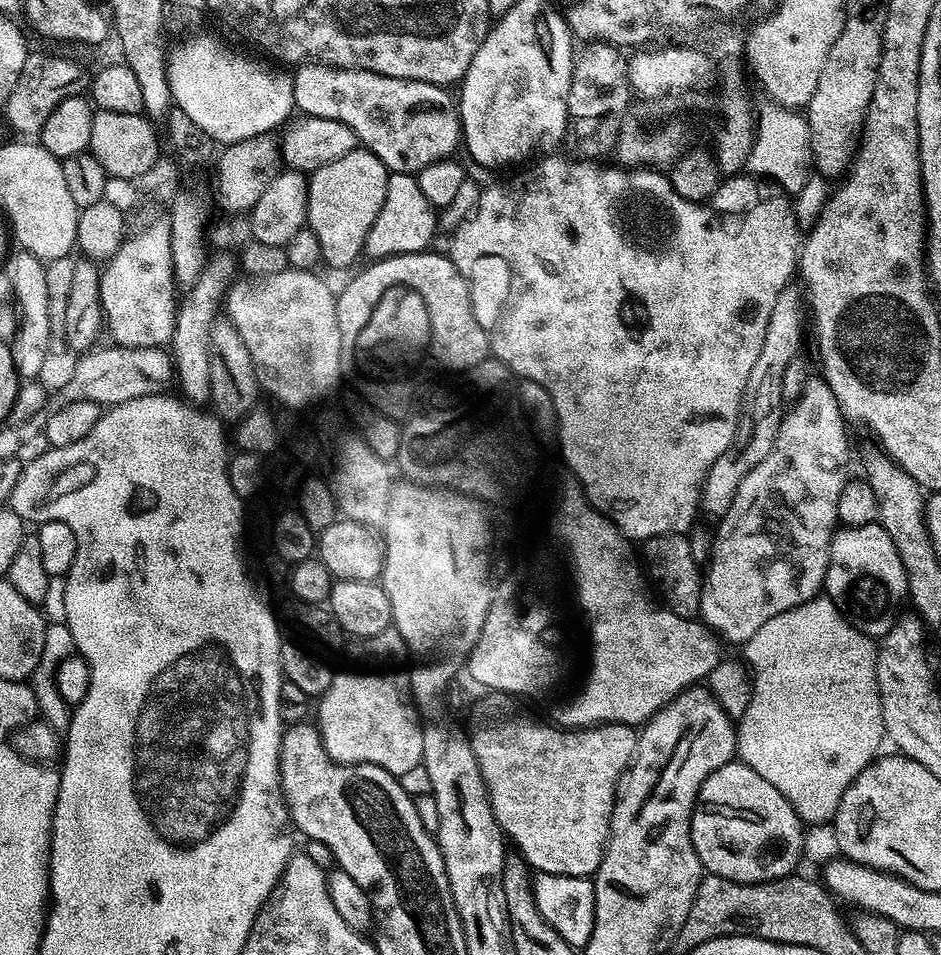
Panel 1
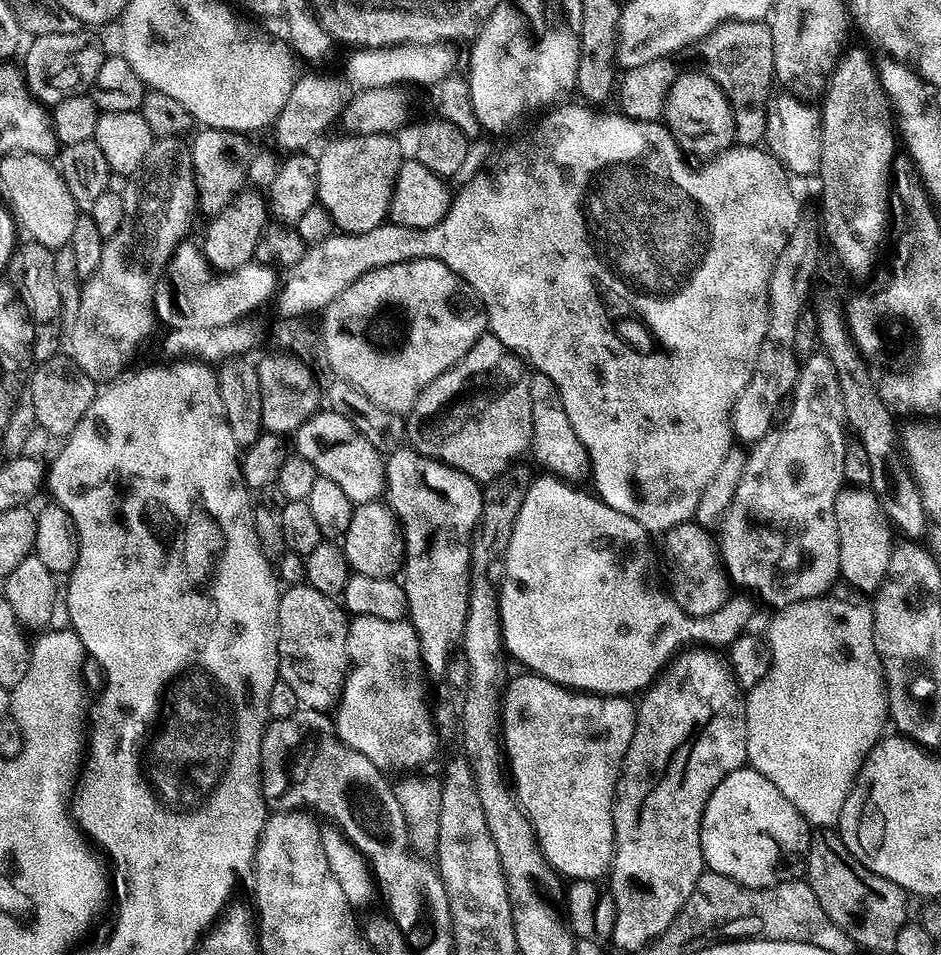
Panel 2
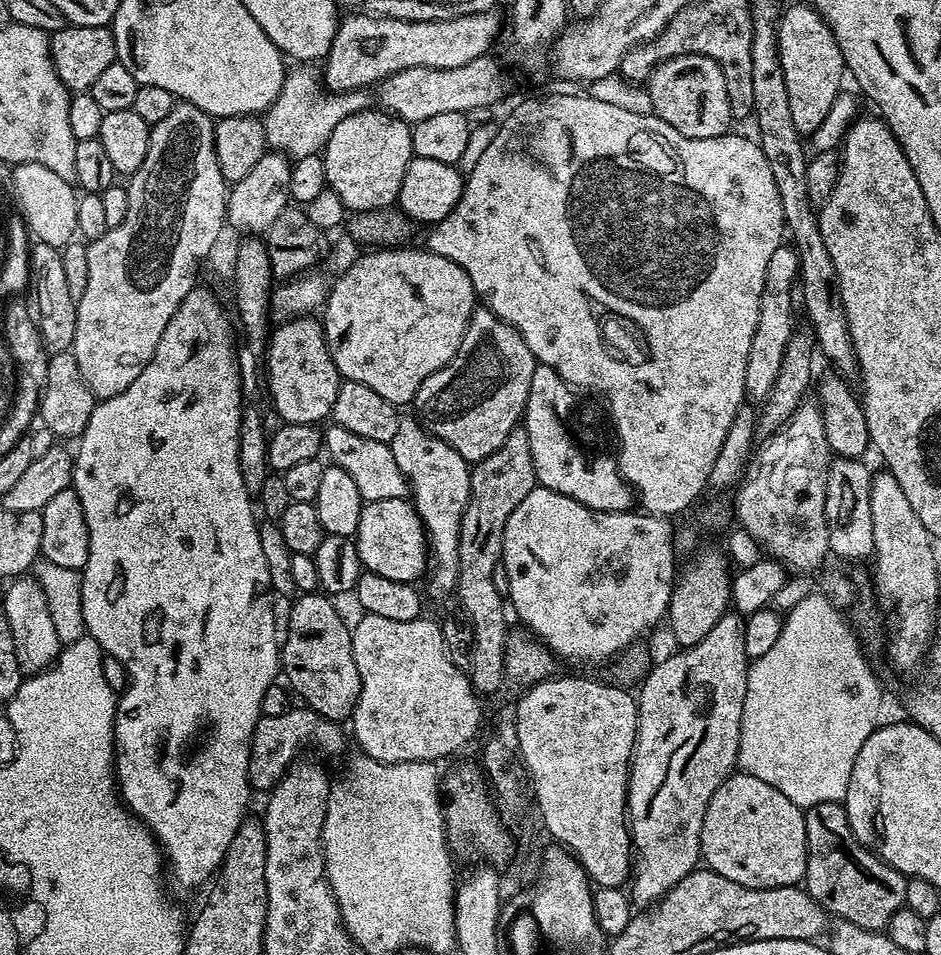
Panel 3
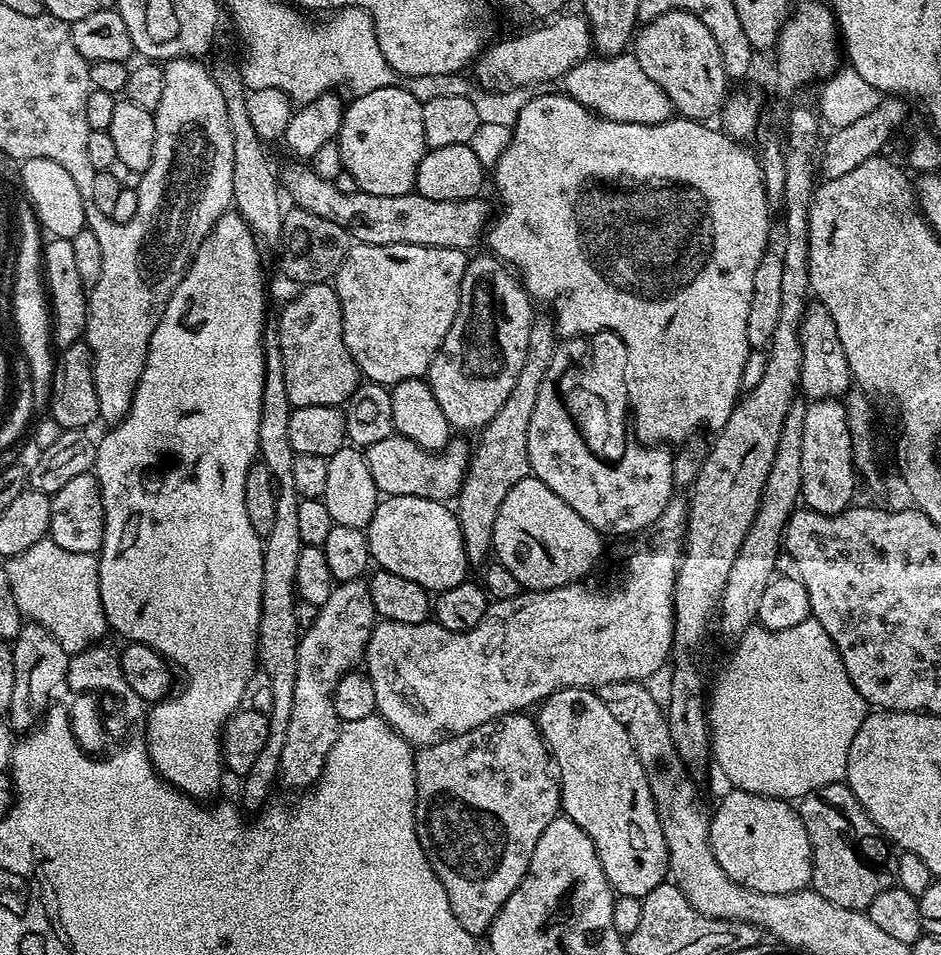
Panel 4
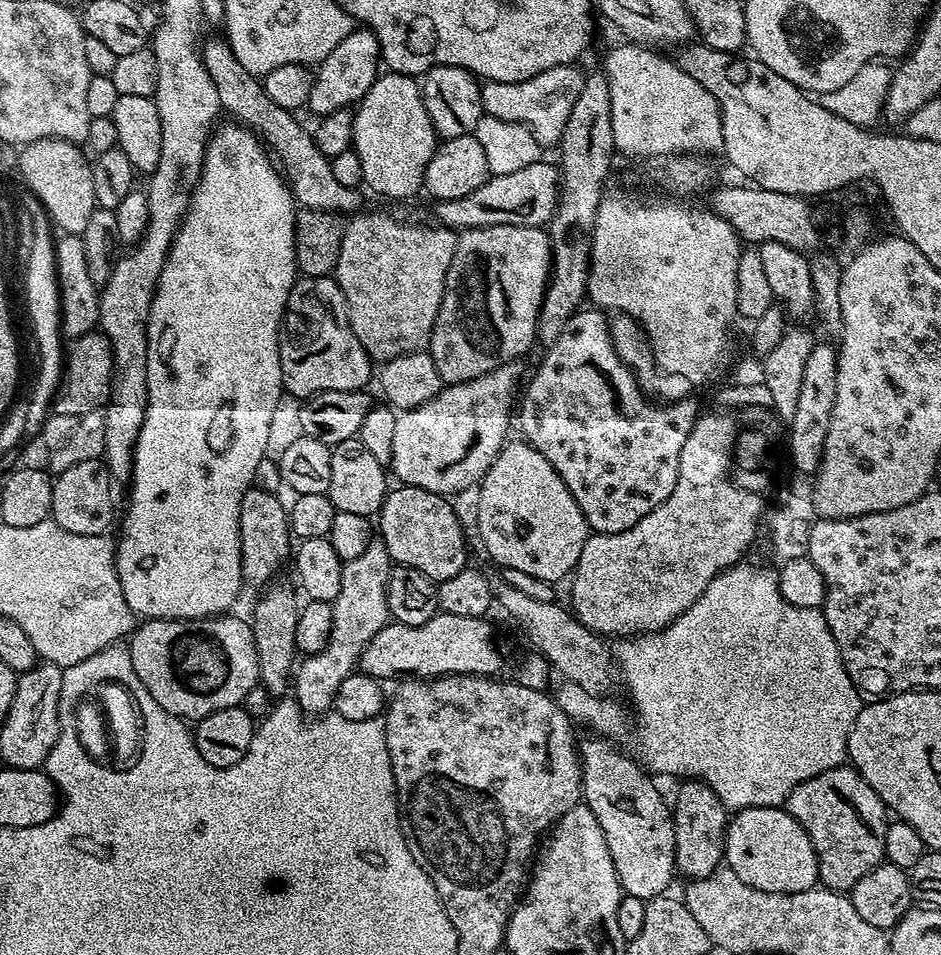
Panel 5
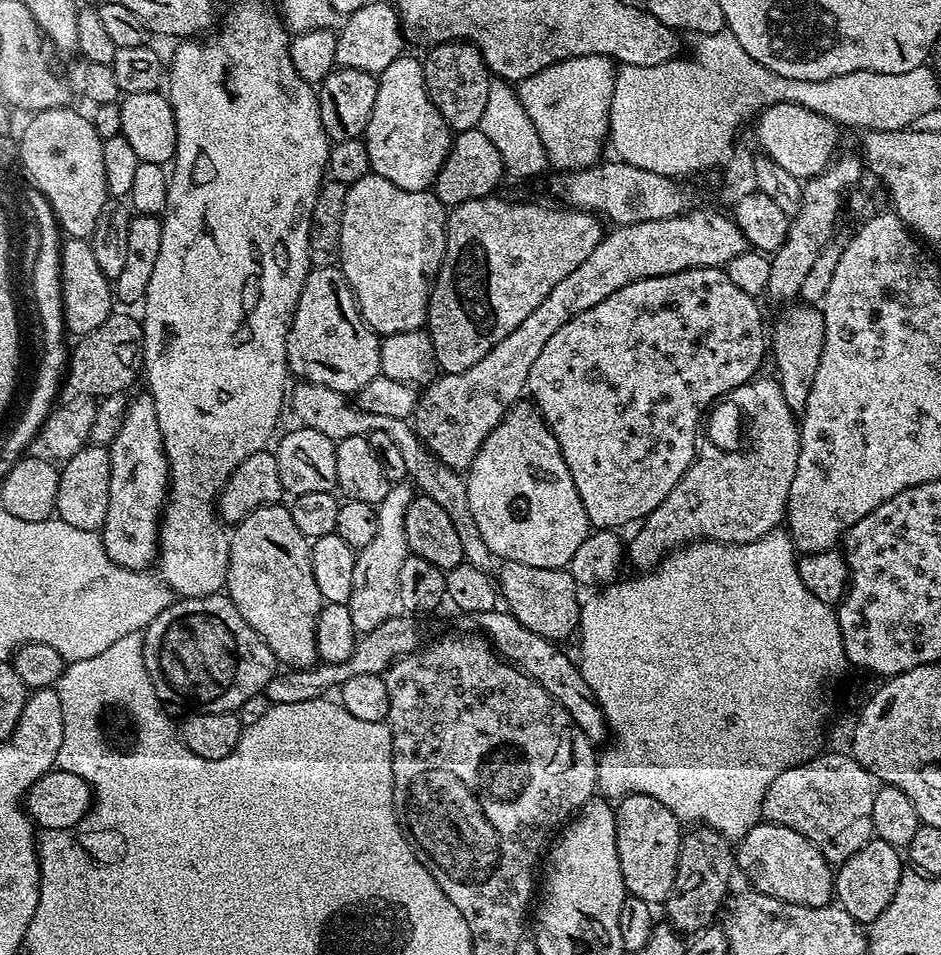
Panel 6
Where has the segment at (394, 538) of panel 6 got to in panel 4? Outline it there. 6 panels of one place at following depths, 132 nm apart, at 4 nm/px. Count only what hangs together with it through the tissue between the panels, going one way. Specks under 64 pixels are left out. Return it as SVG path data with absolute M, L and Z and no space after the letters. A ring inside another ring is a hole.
M363 579L346 580L333 587L330 598L317 611L316 620L310 628L303 629L296 645L296 677L294 678L294 706L290 709L290 726L286 726L286 742L282 746L280 759L280 776L292 788L308 790L315 785L324 773L324 763L334 750L334 742L340 737L342 721L338 718L338 710L334 710L336 687L340 679L353 671L363 661L364 651L368 648L370 634L378 623L374 610L372 595Z

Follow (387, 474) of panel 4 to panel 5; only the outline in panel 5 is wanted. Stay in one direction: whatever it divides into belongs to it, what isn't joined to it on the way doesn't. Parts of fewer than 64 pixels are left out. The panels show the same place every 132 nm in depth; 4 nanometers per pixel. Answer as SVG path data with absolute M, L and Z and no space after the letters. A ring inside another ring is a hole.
M516 362L503 364L490 370L490 374L482 374L482 378L474 378L465 384L441 387L440 393L422 406L403 409L396 418L391 475L395 479L397 476L401 485L409 484L449 498L455 497L455 492L464 492L467 488L475 489L509 439L508 427L511 424L513 427L514 424L514 405L521 387L520 366Z

